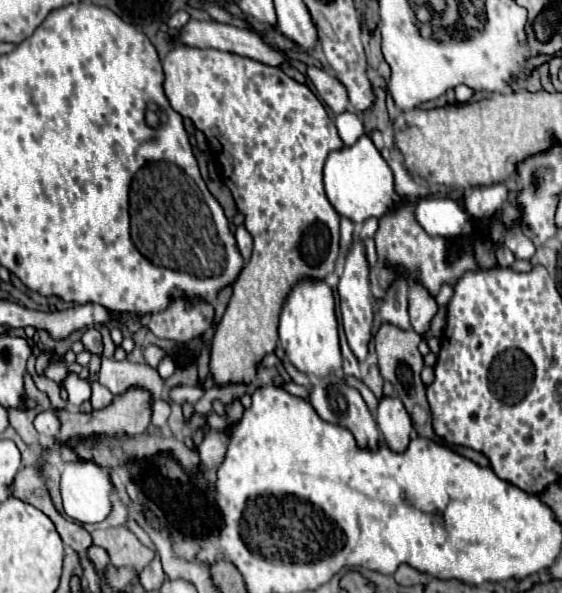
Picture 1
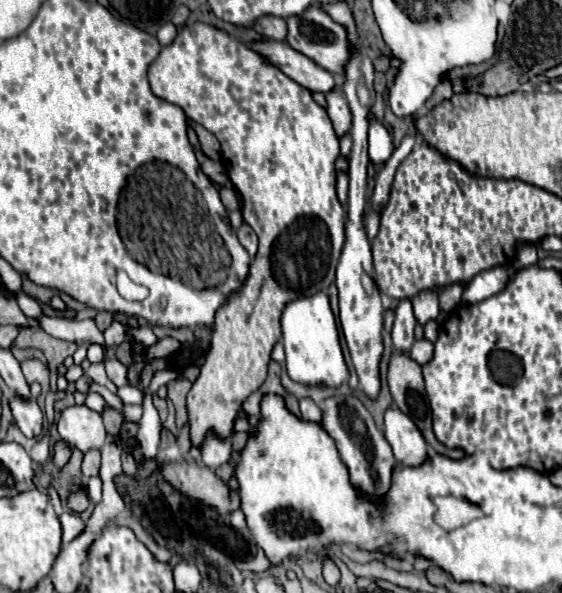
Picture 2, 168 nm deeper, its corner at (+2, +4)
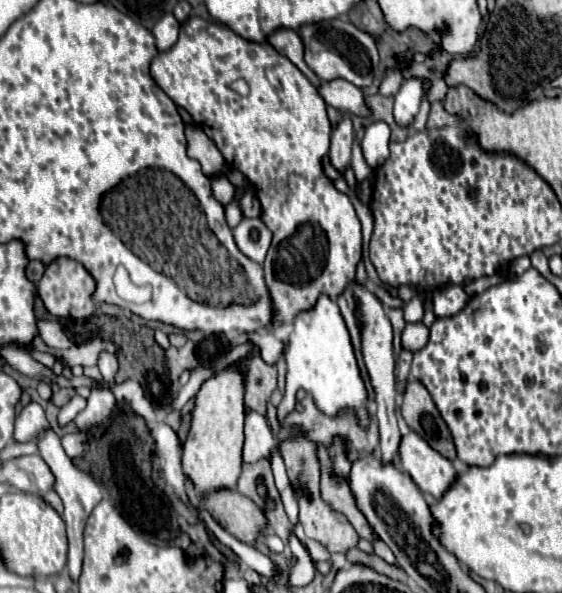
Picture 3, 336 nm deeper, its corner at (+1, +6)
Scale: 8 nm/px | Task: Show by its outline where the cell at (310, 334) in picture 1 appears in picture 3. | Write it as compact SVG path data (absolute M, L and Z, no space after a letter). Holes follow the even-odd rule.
M321 295L315 309L303 311L295 317L295 329L289 337L284 359L287 364L286 386L284 397L277 407L279 421L283 421L294 410L296 393L299 389L303 389L313 397L313 403L323 415L337 417L343 409L353 409L359 425L363 429L369 427L367 389L359 373L349 329L333 299Z

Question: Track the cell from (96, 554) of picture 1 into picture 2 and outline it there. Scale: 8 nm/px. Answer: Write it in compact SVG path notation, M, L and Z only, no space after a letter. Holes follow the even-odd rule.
M62 513L60 515L60 523L62 523L62 543L68 545L72 539L76 539L78 535L84 533L84 519L72 513Z

